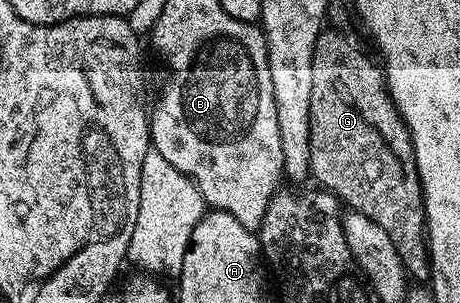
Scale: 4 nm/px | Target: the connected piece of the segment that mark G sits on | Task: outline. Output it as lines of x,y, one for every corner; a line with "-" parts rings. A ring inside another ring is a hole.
322,30
321,34
318,35
315,53
311,61
311,161
309,162
309,174
312,182
317,182
314,184
320,185
326,191
332,191
348,210
361,211
368,219
375,221
375,225
379,225
379,229
383,229
387,232
387,237
391,237
391,241
395,245
395,253
399,253
406,272
412,278
414,275
417,279
428,280
429,244
425,237
425,205
421,202
421,178
415,165
413,142
409,136
409,130
405,120
398,113
397,106
393,103
393,98
385,89
382,68
374,60
373,64
355,44
349,43
347,36
340,35
337,31
329,30

